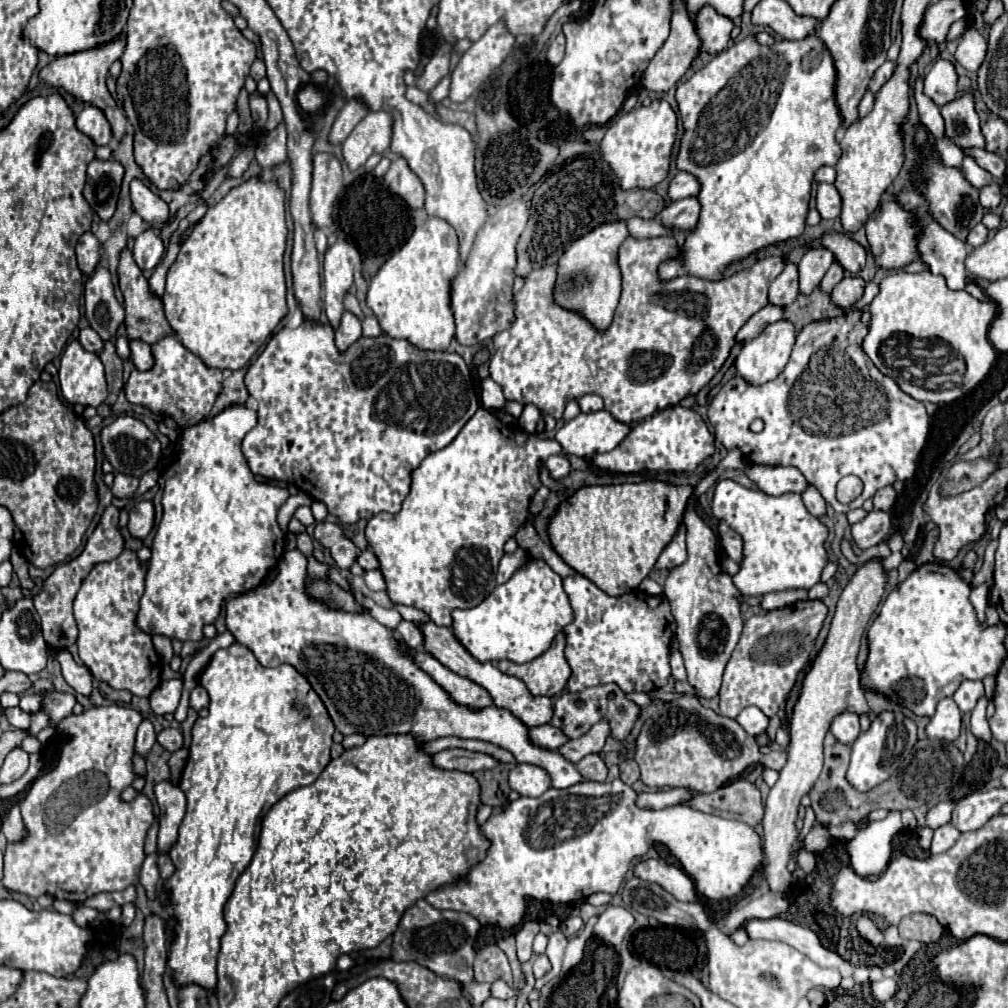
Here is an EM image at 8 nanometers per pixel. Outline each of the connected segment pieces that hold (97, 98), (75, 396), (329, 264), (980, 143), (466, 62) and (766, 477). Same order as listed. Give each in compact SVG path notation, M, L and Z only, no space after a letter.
M122 36L122 40L118 40L118 44L106 44L106 48L92 48L90 52L76 52L70 56L60 56L38 72L38 76L44 84L54 86L54 88L62 88L70 96L74 96L76 100L100 108L106 114L116 140L120 140L124 136L126 126L124 126L124 114L120 114L116 100L112 98L112 94L106 88L106 76L108 76L110 64L122 56L122 44L124 44L124 36Z
M72 340L60 362L60 390L68 404L100 406L106 400L104 366L98 354L86 352L78 340Z
M338 240L326 250L324 258L324 310L332 328L344 312L344 294L352 286L352 268L358 264L360 252L350 240Z
M964 94L956 98L954 102L948 102L942 106L942 118L946 122L946 134L948 138L960 146L960 148L984 148L986 138L980 132L978 114L974 110L974 98L972 94Z
M504 24L492 26L480 40L476 40L460 58L456 68L452 70L452 84L448 98L452 102L468 100L480 84L502 64L502 60L510 54L514 46L514 36L506 32Z
M756 464L746 466L746 476L758 484L768 496L782 496L786 492L804 494L808 480L798 472L798 468L758 468Z

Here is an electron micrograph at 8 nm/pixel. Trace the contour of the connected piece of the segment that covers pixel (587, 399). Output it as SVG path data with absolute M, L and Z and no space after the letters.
M586 394L586 396L582 396L582 398L578 400L578 404L580 404L582 412L586 412L586 414L588 414L588 412L598 412L598 410L604 408L602 398L596 396L596 394Z

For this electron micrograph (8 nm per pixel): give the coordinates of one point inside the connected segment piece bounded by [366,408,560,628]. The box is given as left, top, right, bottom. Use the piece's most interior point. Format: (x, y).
(441, 551)

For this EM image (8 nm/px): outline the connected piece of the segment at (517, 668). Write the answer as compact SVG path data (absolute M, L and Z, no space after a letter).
M560 632L552 646L534 658L528 664L510 664L510 660L500 660L496 666L504 674L516 676L526 684L526 688L534 696L554 698L566 688L566 680L570 678L570 666L564 658L564 634Z

